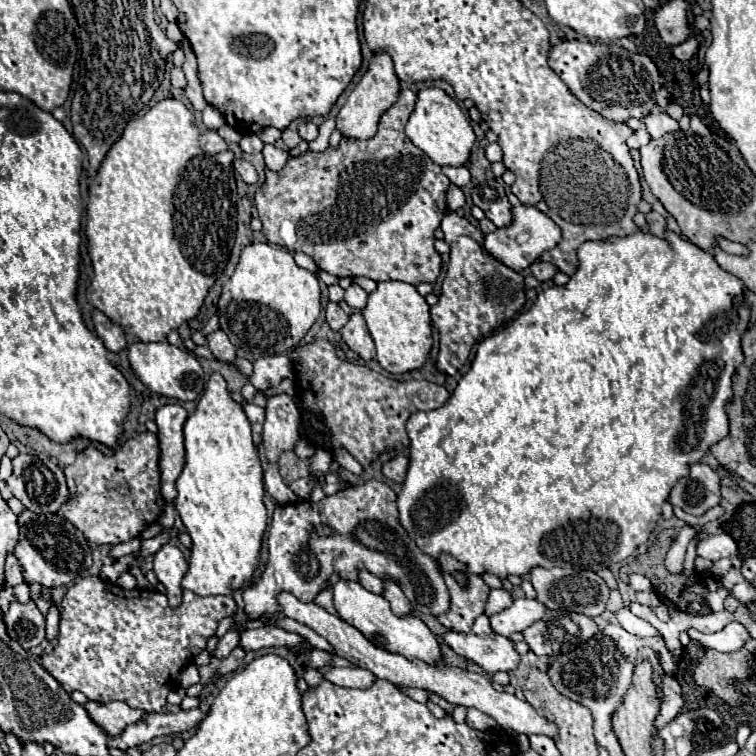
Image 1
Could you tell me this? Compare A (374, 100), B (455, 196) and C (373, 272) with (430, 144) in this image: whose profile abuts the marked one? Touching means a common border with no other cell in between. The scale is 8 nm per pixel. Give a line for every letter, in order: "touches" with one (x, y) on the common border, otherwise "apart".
A: apart
B: apart
C: touches (414, 143)

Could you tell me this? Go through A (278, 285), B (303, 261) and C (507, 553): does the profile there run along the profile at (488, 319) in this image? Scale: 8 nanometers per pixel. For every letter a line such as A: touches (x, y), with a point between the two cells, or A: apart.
A: apart
B: apart
C: touches (501, 326)

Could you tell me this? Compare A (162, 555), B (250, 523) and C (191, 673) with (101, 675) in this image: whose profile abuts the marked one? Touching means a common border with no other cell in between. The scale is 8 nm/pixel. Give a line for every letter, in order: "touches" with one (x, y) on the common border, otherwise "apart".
A: touches (178, 605)
B: touches (208, 595)
C: touches (181, 672)

